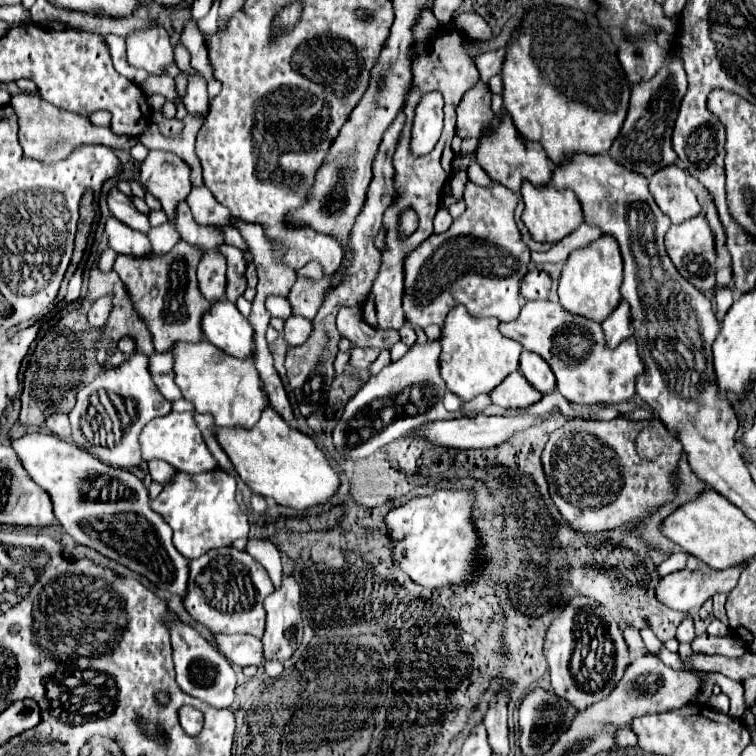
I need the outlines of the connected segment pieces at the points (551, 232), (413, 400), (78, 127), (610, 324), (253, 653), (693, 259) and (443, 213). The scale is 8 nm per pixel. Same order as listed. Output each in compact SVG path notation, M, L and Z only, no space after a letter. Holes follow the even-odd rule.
M523 182L521 196L525 202L523 222L529 230L529 234L533 236L533 240L537 240L537 242L559 242L561 238L571 234L575 228L579 228L579 224L583 222L581 204L579 204L575 192L571 192L571 190L559 192L557 188L551 188L551 184L533 186L531 182Z
M437 340L427 342L423 346L415 344L401 360L391 362L387 368L383 368L379 374L371 376L357 394L347 402L343 408L343 414L333 430L333 444L335 450L343 458L367 458L379 448L395 442L401 436L407 436L417 426L439 420L439 418L453 418L455 414L447 412L443 408L443 394L445 384L439 376L439 352L441 346ZM415 388L415 392L413 392ZM405 402L405 404L401 404ZM395 406L395 416L389 422L381 420L381 408ZM411 406L415 406L415 412L409 412Z
M15 94L11 96L11 106L17 112L19 118L19 144L23 148L23 154L41 162L55 162L65 158L75 146L79 144L105 144L111 148L123 148L129 150L137 138L129 138L129 136L117 136L111 134L109 128L99 128L93 126L89 122L89 118L55 108L53 104L45 102L41 96L37 94Z
M621 300L619 308L615 308L615 312L611 312L611 316L603 320L601 326L609 348L615 348L621 340L629 338L633 334L633 326L631 326L631 312L627 308L627 302Z
M235 634L235 636L215 636L215 646L221 654L225 654L231 662L239 666L261 666L263 664L263 644L261 640Z
M701 214L693 216L691 220L685 220L683 224L673 224L665 236L665 248L679 274L687 278L695 288L703 292L715 288L715 244L711 230L707 228L705 218Z
M439 208L437 214L435 214L435 220L433 220L435 232L437 232L437 234L439 234L439 232L445 232L445 230L451 226L451 222L453 222L453 218L451 218L449 210L447 210L447 208Z

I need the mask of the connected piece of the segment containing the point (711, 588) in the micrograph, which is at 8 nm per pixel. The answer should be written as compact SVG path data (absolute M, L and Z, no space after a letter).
M737 564L735 568L725 568L723 572L713 570L709 566L671 572L661 580L657 588L657 598L659 602L675 610L693 610L695 606L699 608L713 594L731 592L745 566L747 564Z

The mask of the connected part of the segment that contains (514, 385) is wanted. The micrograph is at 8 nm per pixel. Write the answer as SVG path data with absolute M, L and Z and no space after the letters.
M511 372L511 376L507 376L507 380L503 380L503 384L499 384L489 396L491 402L501 408L527 408L541 398L521 372Z

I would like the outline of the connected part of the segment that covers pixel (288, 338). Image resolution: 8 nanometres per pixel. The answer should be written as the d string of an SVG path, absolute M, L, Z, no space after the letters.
M291 316L285 320L285 342L289 346L301 346L311 332L311 320L301 316Z

